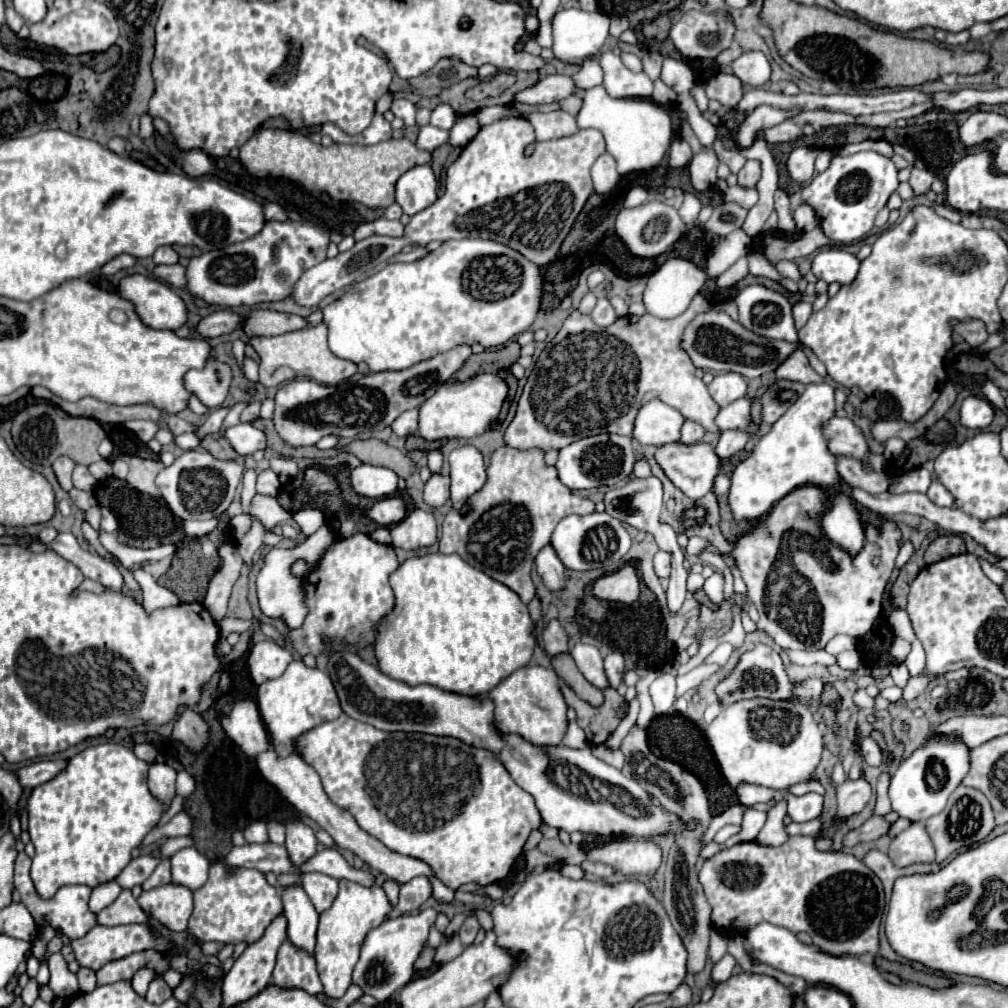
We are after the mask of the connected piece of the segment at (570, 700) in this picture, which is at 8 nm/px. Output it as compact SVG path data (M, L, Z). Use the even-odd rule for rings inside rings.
M561 681L561 693L565 697L565 703L575 709L577 723L587 733L587 743L603 745L619 725L619 719L615 717L615 709L621 705L619 693L615 689L603 689L605 703L601 707L593 707L587 701L579 699L575 691L571 691L571 687L567 687L563 681Z

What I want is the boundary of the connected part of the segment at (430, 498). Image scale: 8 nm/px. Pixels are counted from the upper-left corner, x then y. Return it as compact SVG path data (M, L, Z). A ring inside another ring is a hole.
M431 475L425 483L425 501L431 507L439 507L449 499L449 477L447 475Z

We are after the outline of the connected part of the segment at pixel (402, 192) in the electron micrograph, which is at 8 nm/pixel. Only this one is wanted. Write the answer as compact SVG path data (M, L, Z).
M417 165L403 173L395 185L395 201L403 213L415 215L437 199L437 179L429 165Z

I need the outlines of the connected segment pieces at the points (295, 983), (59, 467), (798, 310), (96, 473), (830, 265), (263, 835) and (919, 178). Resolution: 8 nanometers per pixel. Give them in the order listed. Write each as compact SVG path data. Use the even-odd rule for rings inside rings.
M285 941L277 953L273 981L283 987L303 989L311 995L323 995L323 985L315 969L315 959L295 949L289 941Z
M59 457L55 463L53 463L53 471L55 471L55 475L57 475L57 479L59 479L59 483L61 483L61 487L65 489L65 491L71 491L71 487L73 487L73 483L71 483L71 473L73 473L73 469L75 469L75 461L73 459L69 459L69 457Z
M799 301L793 305L793 319L795 319L797 329L801 329L809 317L811 317L811 303L809 301Z
M101 459L97 463L91 463L89 471L95 479L107 479L107 477L111 477L111 463L107 459Z
M835 247L829 251L817 253L817 257L813 259L811 271L827 283L837 281L839 285L849 285L855 281L859 273L859 259L857 255Z
M255 821L249 827L245 827L245 839L249 843L269 843L269 833L267 833L267 825L263 821Z
M914 166L913 171L911 171L911 177L909 177L909 185L913 187L915 195L925 195L931 185L933 185L936 180L936 175L928 167L918 167Z

